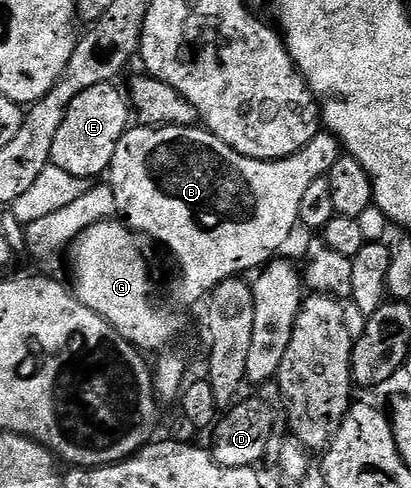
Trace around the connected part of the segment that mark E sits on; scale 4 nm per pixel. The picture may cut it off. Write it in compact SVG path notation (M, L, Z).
M113 82L90 86L67 106L51 147L50 158L55 167L89 180L108 173L111 158L115 158L115 146L119 146L119 138L131 124L131 105L126 93L116 86Z

